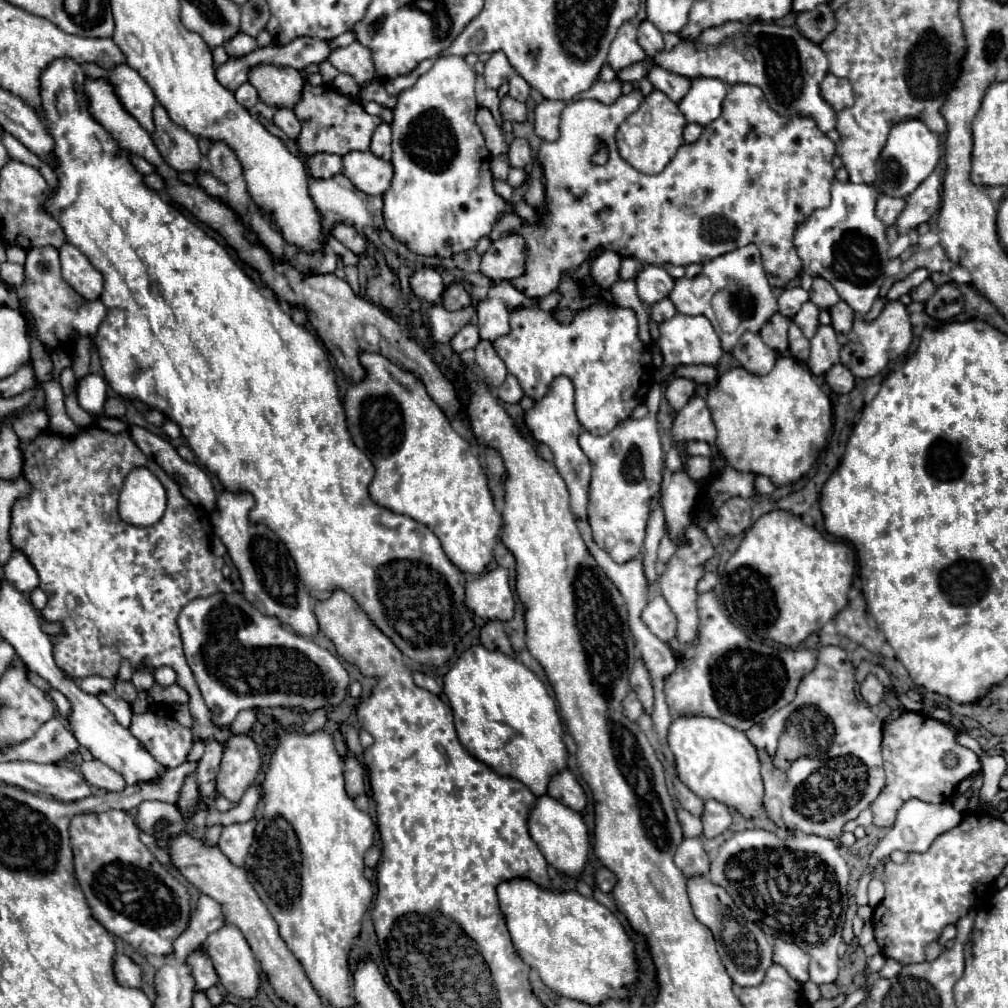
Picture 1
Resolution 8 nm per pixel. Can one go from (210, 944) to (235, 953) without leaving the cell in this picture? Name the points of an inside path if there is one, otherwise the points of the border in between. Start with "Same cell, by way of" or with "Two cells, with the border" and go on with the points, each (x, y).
Same cell, by way of (227, 941)

